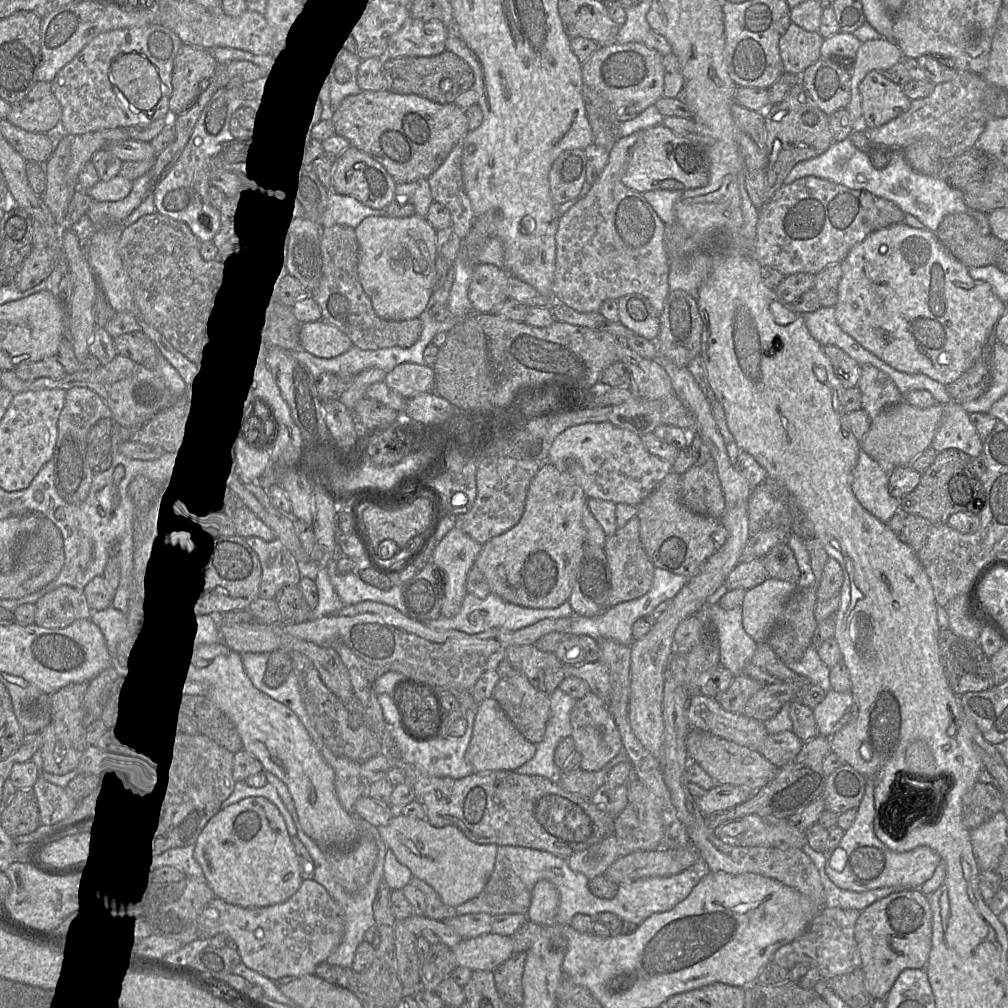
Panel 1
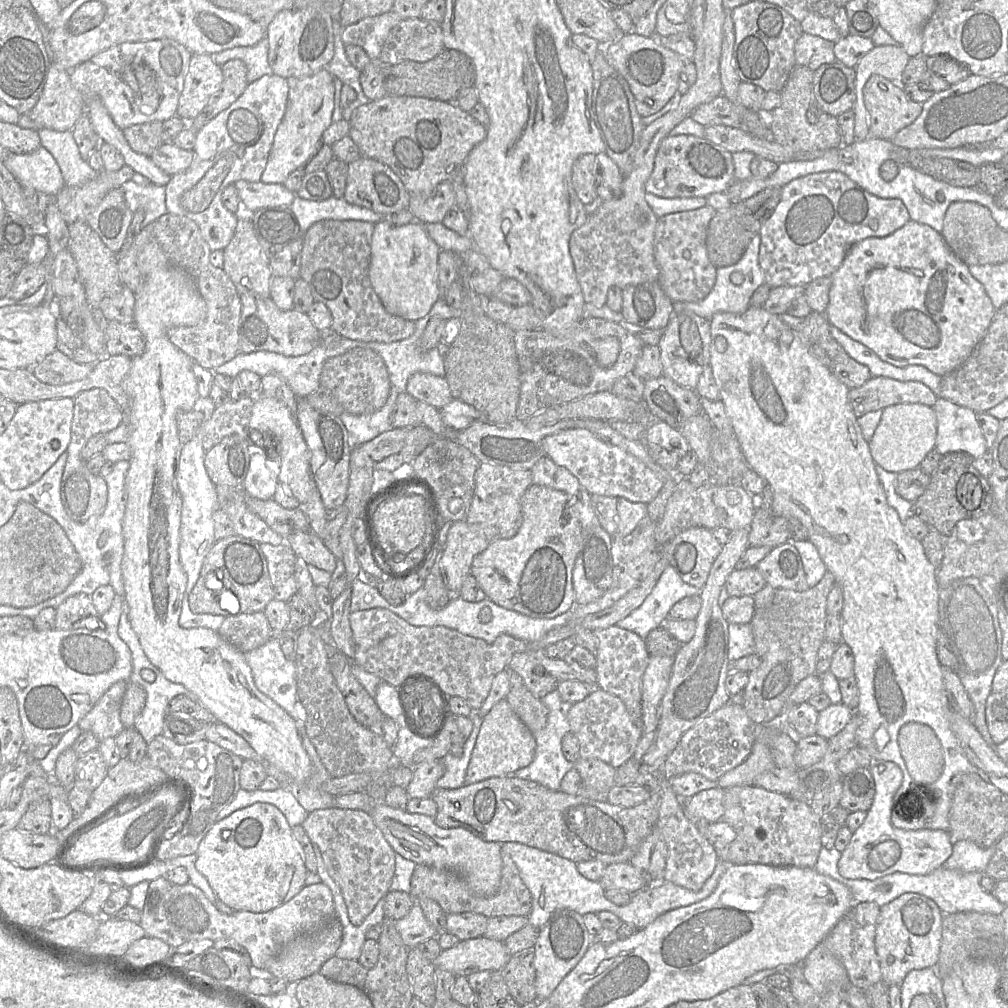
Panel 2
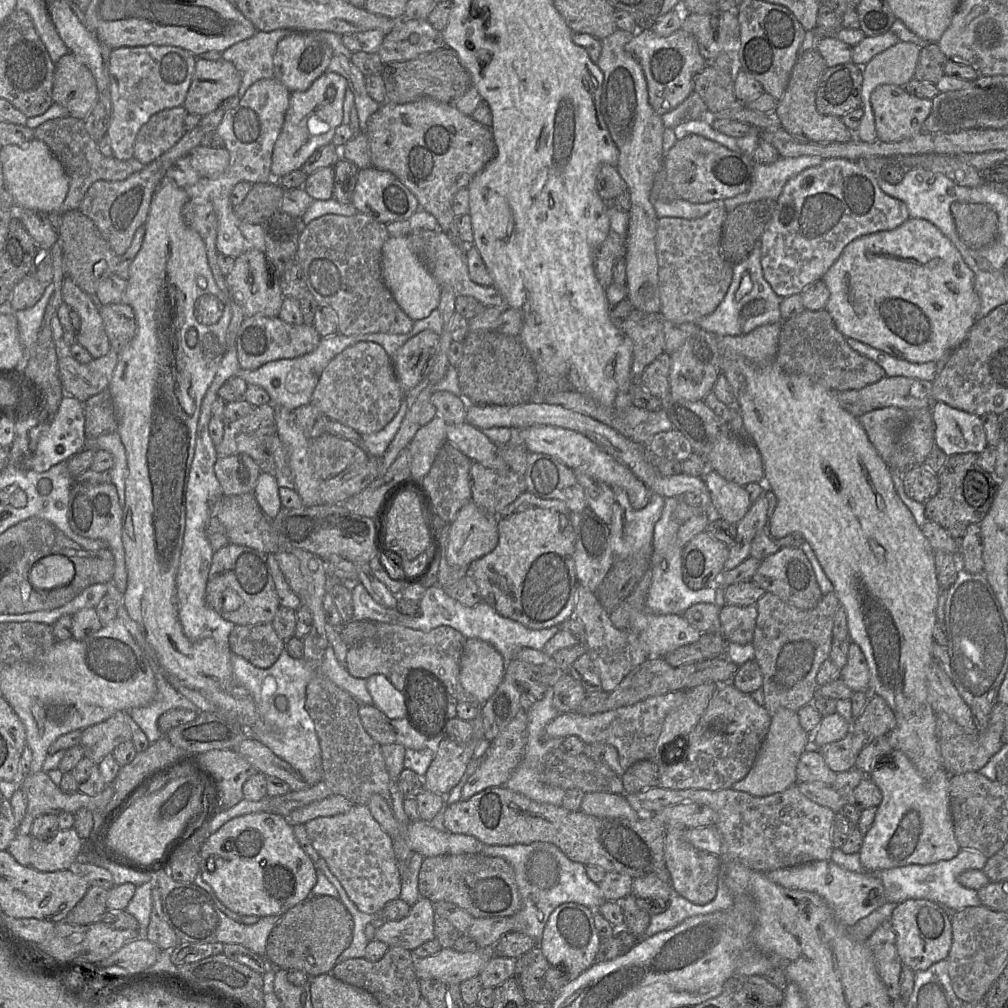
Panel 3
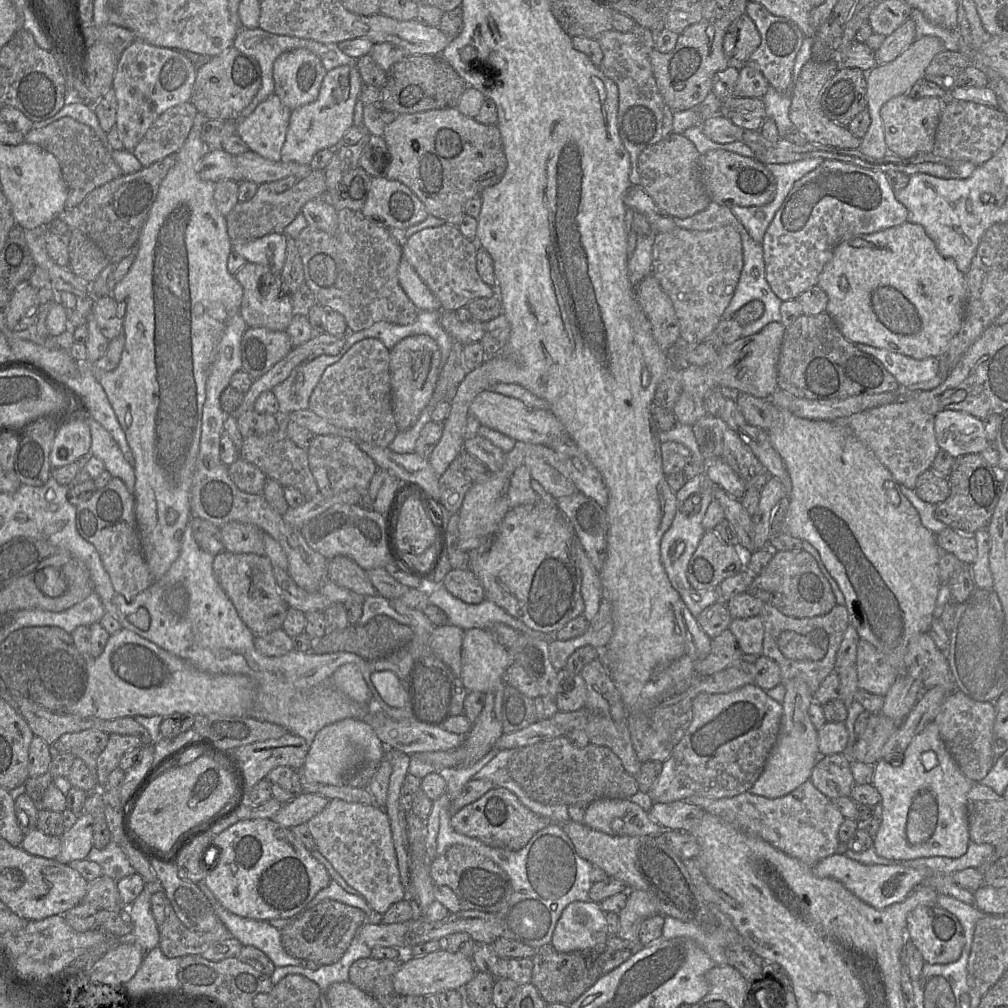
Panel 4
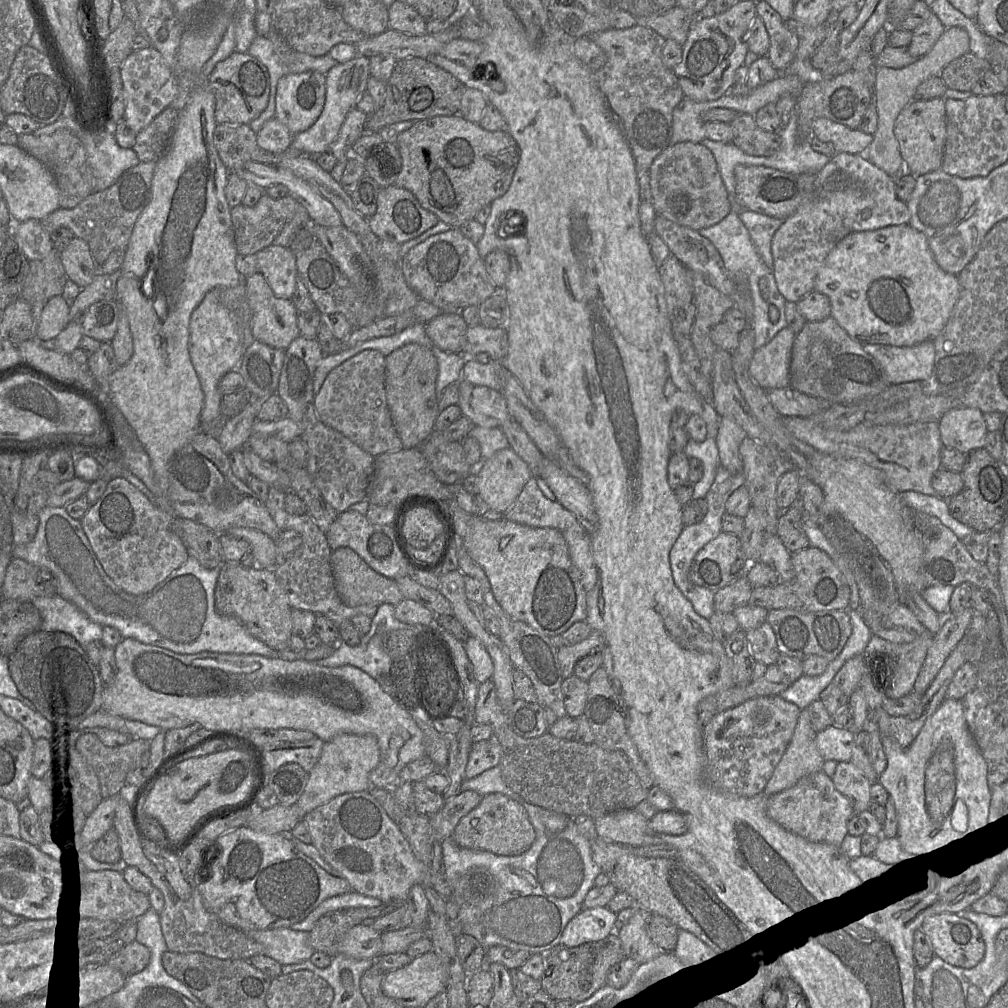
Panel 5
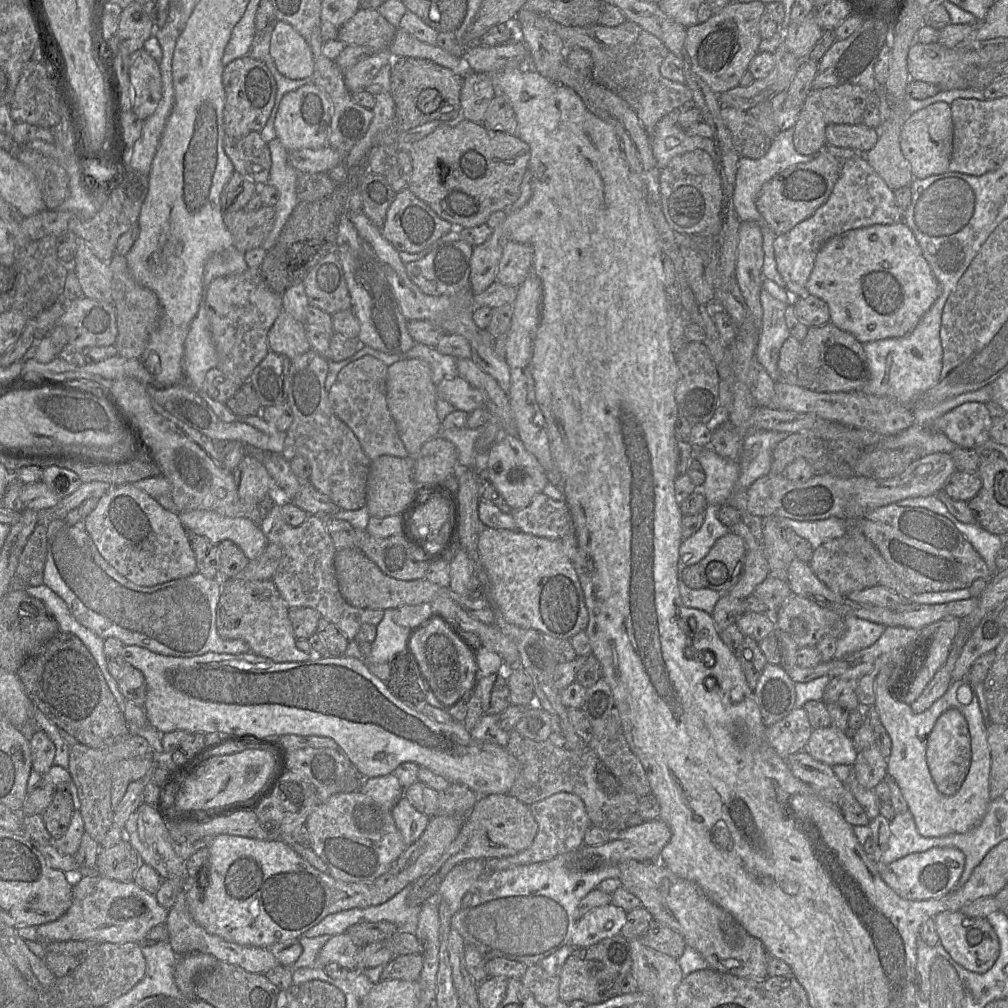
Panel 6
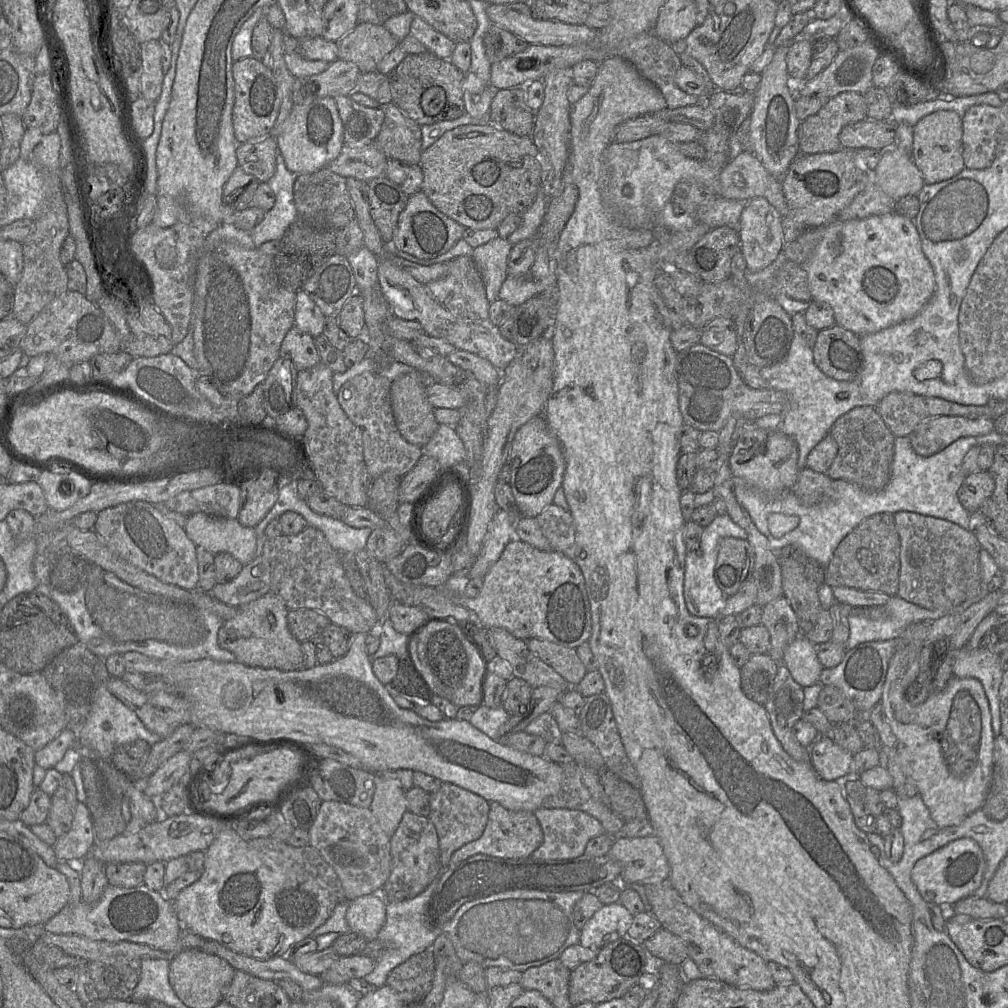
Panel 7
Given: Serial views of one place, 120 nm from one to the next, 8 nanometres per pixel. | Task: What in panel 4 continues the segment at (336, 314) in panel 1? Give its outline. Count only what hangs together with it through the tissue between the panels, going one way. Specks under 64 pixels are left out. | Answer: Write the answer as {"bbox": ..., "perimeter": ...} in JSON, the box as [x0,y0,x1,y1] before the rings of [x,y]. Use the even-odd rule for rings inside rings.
{"bbox":[295,208,418,332],"perimeter":[[[349,208],[337,212],[338,227],[334,235],[307,225],[295,239],[303,265],[304,279],[316,302],[324,309],[341,314],[349,332],[360,332],[373,324],[386,321],[397,325],[412,324],[418,309],[405,294],[398,279],[402,248],[388,228],[364,217],[362,211]]]}

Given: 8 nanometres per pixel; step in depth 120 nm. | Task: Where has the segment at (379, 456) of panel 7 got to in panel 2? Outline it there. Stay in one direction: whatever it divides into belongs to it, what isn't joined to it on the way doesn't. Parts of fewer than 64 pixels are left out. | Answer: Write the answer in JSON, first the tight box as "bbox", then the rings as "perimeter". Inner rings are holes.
{"bbox":[320,348,391,415],"perimeter":[[[354,348],[328,359],[322,368],[320,386],[329,389],[344,411],[354,415],[373,414],[380,410],[391,391],[387,367],[382,357],[370,348]]]}

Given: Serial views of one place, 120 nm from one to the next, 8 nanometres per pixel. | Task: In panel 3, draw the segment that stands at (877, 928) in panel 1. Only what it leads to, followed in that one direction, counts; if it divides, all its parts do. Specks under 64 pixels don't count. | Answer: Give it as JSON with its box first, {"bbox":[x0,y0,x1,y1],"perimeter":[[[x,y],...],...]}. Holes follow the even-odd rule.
{"bbox":[889,899,952,972],"perimeter":[[[908,899],[897,904],[889,925],[896,934],[896,948],[903,966],[914,972],[928,969],[945,960],[952,945],[951,916],[936,902],[927,899]]]}

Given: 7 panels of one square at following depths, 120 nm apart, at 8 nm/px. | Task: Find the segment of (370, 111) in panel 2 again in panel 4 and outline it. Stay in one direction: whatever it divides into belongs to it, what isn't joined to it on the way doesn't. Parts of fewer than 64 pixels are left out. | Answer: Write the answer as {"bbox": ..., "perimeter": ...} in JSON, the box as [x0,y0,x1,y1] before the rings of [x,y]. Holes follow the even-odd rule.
{"bbox":[382,108,507,226],"perimeter":[[[457,108],[436,109],[413,114],[400,114],[387,124],[382,136],[389,158],[384,155],[384,173],[389,180],[406,185],[423,203],[429,215],[458,226],[465,213],[469,200],[480,196],[488,187],[497,184],[507,168],[501,134],[496,125],[485,125],[469,118]]]}

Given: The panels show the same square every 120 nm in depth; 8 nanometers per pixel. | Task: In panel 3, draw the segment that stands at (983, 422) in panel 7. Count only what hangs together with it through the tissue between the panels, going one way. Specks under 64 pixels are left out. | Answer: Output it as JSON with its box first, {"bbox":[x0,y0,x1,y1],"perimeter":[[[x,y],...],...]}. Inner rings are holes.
{"bbox":[931,401,987,457],"perimeter":[[[940,401],[933,403],[931,413],[935,444],[948,457],[968,452],[979,454],[987,446],[986,433],[978,415]]]}

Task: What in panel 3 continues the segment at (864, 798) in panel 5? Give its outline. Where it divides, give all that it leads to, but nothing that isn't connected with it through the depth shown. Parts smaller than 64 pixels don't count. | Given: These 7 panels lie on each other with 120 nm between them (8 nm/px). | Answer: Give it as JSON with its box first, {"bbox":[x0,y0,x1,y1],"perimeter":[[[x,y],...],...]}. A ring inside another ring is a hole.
{"bbox":[796,746,837,786],"perimeter":[[[817,746],[805,750],[796,767],[798,782],[819,782],[832,786],[837,773],[831,770],[819,752]]]}

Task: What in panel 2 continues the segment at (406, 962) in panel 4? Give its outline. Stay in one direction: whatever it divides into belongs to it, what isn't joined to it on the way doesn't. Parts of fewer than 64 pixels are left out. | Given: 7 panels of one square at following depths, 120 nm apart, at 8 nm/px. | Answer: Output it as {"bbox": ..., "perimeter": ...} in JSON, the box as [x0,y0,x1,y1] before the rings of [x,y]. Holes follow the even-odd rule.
{"bbox":[432,936,510,977],"perimeter":[[[481,936],[460,940],[455,946],[442,950],[432,964],[456,977],[467,977],[483,970],[501,971],[510,956],[503,941]]]}

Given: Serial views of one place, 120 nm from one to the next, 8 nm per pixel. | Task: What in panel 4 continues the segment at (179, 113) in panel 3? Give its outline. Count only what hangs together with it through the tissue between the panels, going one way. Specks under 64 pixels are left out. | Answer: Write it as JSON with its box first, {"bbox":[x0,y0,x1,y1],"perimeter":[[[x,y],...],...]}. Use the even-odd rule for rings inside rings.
{"bbox":[132,101,197,167],"perimeter":[[[190,101],[161,113],[132,150],[142,167],[177,153],[185,142],[196,115],[197,110]]]}

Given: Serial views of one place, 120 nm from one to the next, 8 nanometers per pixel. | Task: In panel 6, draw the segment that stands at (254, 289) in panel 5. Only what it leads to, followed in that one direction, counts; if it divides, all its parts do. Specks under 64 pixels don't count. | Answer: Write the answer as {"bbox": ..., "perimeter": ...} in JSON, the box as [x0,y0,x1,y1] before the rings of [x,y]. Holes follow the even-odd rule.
{"bbox":[267,309,311,359],"perimeter":[[[284,309],[270,328],[267,339],[270,351],[286,355],[289,359],[311,349],[305,324],[296,320]]]}

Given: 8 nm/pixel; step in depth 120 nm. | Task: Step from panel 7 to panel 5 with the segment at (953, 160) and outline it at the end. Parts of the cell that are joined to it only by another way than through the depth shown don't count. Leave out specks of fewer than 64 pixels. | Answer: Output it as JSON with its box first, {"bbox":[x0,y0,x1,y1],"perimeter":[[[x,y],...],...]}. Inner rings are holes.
{"bbox":[894,97,946,177],"perimeter":[[[938,97],[910,102],[895,120],[894,135],[907,173],[918,177],[939,170],[946,141],[945,100]]]}

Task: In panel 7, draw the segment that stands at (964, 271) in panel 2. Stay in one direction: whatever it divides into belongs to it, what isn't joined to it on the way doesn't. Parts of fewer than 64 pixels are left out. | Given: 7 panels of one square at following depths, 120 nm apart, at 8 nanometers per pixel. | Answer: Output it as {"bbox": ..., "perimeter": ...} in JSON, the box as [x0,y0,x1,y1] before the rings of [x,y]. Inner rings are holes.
{"bbox":[805,212,935,337],"perimeter":[[[896,212],[832,222],[823,226],[823,236],[805,265],[812,300],[827,303],[833,310],[835,324],[859,337],[878,332],[915,316],[935,291],[934,271],[923,254],[913,220]]]}

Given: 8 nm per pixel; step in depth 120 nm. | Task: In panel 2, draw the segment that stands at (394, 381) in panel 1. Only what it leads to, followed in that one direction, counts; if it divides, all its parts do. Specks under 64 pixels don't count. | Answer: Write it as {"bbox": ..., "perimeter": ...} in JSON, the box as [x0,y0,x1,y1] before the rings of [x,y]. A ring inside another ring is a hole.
{"bbox":[406,372,454,410],"perimeter":[[[425,372],[415,373],[409,378],[406,393],[439,410],[454,399],[444,377]]]}

